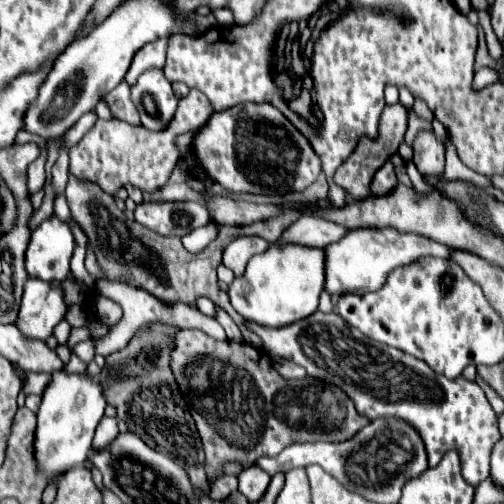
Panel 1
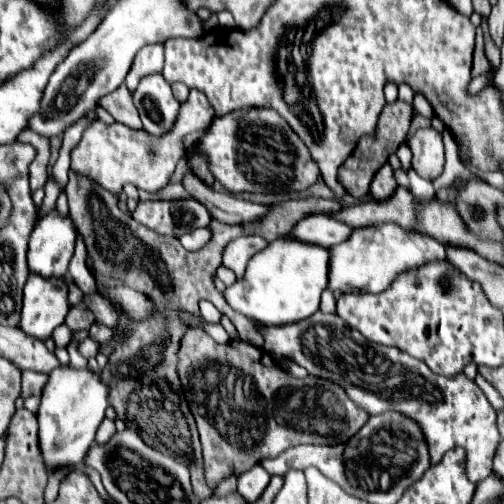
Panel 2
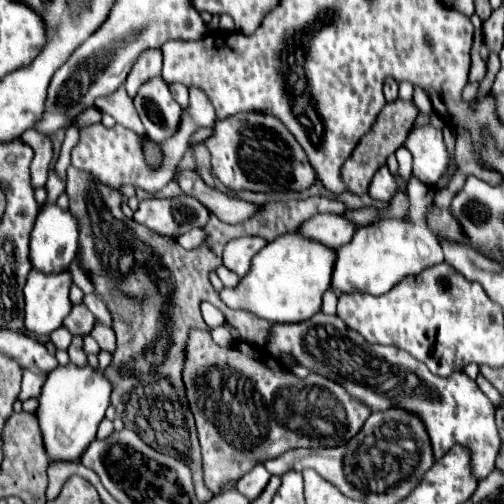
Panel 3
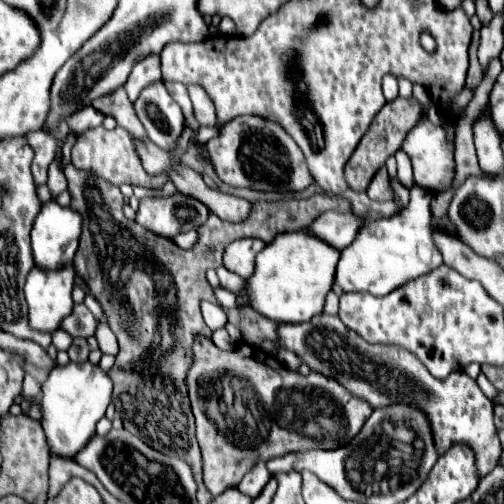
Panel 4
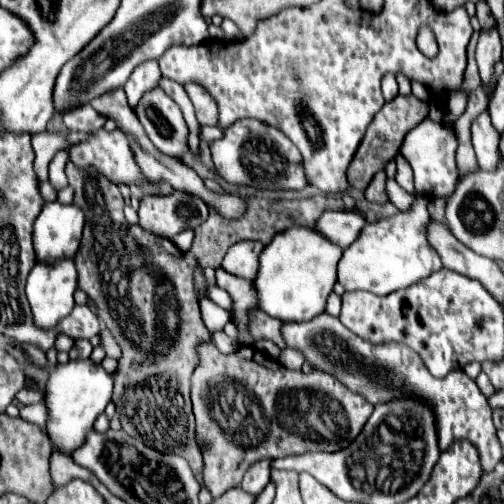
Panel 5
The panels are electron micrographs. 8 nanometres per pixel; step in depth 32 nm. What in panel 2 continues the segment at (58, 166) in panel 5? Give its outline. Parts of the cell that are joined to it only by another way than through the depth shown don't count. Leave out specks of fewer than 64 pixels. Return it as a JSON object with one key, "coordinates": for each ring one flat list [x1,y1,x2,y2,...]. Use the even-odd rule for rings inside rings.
{"coordinates":[[50,176,48,182,46,182,46,186,44,186,44,190,46,190,46,198,44,198,42,206,40,206,40,216,42,216,42,212,48,212,48,208,54,208,56,198,58,198,58,194,62,192,62,186,56,184,56,180]]}

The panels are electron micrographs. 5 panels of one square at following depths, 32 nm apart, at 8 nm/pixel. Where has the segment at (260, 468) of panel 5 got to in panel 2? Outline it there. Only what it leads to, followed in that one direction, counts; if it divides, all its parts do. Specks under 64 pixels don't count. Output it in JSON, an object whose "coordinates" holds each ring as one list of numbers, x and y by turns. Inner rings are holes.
{"coordinates":[[256,464,252,470,244,472,244,476,238,478,238,492,248,502,254,502,260,498,260,494,268,486,268,482,270,482,270,474,260,464]]}

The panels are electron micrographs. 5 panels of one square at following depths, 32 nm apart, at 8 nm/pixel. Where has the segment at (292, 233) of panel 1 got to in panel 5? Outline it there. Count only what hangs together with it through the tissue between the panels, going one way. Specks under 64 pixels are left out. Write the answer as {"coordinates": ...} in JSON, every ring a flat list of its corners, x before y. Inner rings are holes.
{"coordinates":[[358,208,338,210,338,212,328,210,316,222,316,230,328,236,328,240,340,244,342,248,348,248,358,238,364,224,366,224,366,216]]}

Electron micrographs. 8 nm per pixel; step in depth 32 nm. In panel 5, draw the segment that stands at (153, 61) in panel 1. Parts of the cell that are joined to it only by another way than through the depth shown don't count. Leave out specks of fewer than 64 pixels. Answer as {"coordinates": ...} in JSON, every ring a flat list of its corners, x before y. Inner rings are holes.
{"coordinates":[[140,64,140,68,136,68,136,72,132,72,130,80,124,84,124,92,128,96,128,104,132,110,138,106,138,102,142,100,142,96,146,92,156,88,160,76,162,74,160,74,158,64]]}

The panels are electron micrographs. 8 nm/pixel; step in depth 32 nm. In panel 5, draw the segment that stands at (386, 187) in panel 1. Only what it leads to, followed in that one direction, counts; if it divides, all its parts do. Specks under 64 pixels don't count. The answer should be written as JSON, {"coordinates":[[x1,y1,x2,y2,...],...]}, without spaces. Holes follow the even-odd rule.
{"coordinates":[[382,170,382,172,378,172,378,174,372,178,370,186,364,190,364,196,366,196,368,202,384,204,384,202,388,200,386,190,384,190,384,182,386,182,386,174,384,174,384,170]]}

